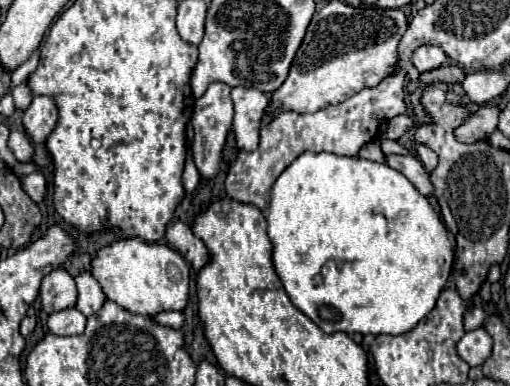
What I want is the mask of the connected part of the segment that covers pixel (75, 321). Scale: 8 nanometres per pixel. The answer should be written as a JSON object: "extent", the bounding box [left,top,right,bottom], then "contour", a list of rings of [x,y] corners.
{"extent":[48,308,86,336],"contour":[[[76,308],[54,312],[48,316],[48,328],[52,334],[60,334],[60,336],[82,334],[82,330],[86,328],[86,316]]]}

